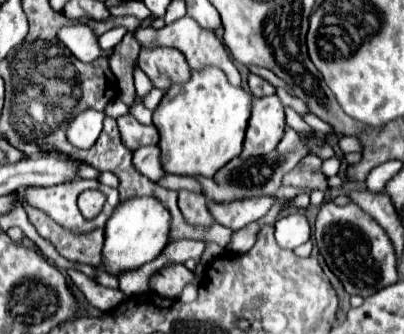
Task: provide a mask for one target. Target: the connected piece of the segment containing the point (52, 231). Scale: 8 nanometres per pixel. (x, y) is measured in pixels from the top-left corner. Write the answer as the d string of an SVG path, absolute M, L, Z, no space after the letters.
M22 200L31 224L35 230L47 238L63 258L77 264L89 264L99 266L101 264L101 246L103 246L103 228L95 228L87 234L75 234L63 226L59 226L53 218L49 218L45 212L37 210Z

